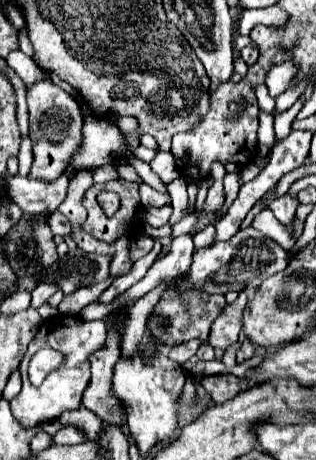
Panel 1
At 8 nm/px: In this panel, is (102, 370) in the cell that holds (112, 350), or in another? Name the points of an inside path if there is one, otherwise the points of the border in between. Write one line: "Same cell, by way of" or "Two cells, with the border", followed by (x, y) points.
Same cell, by way of (104, 370)

